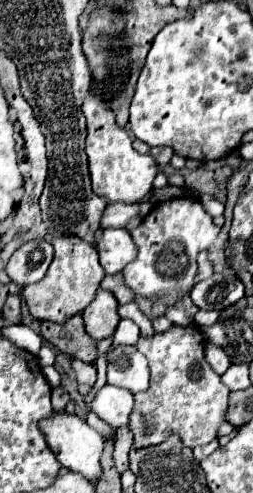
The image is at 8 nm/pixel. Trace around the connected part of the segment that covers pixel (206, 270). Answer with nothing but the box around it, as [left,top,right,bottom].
[195,255,213,283]

